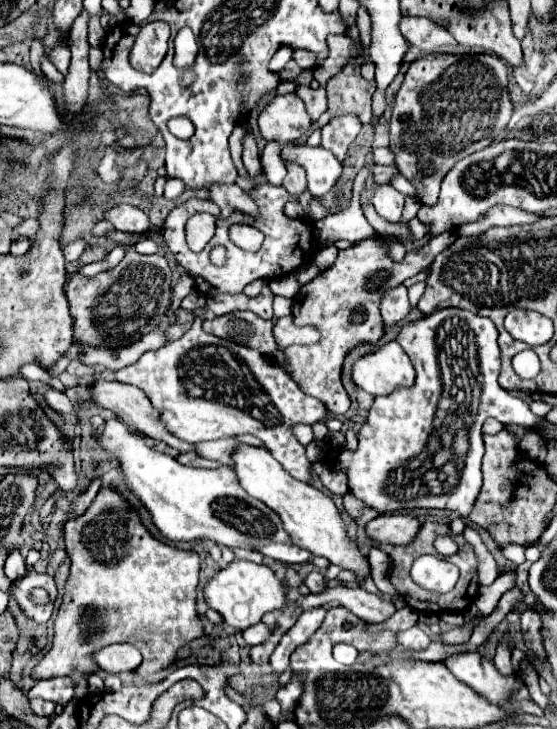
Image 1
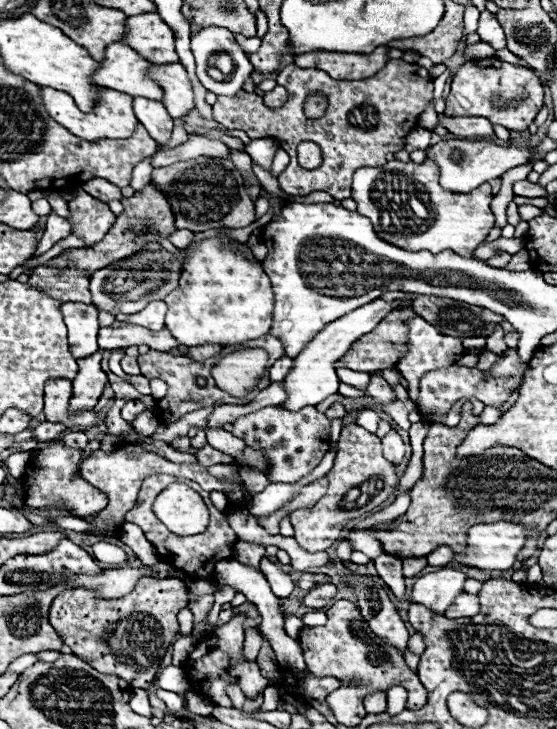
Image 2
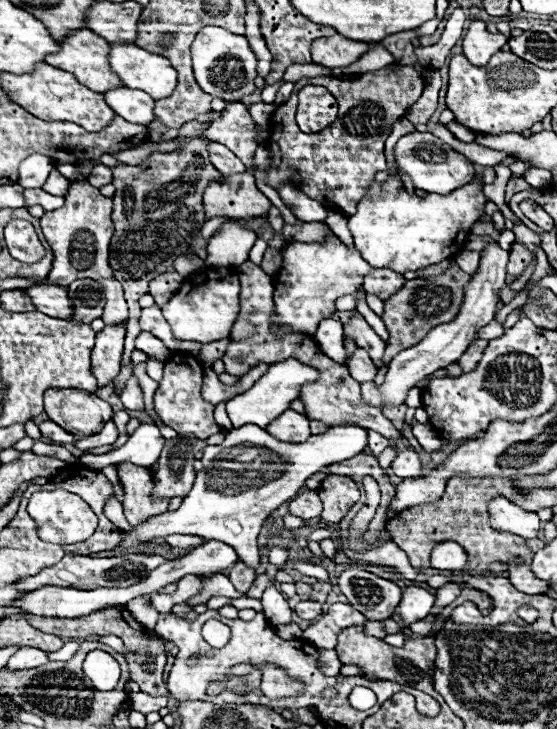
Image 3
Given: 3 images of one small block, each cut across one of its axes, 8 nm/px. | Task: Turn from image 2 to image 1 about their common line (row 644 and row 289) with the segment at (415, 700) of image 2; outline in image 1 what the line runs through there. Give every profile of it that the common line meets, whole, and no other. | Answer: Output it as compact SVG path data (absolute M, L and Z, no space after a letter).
M444 232L426 240L420 250L408 250L402 262L394 262L388 256L388 246L382 236L374 236L356 242L348 250L340 250L334 266L320 272L312 282L304 284L292 304L292 316L296 326L314 326L320 332L320 340L314 346L290 346L286 348L288 366L292 368L294 382L326 404L332 414L346 414L350 408L350 396L342 386L342 364L348 352L360 344L376 344L384 334L382 316L378 304L388 288L400 286L406 278L424 272L434 258L446 250L458 234Z

